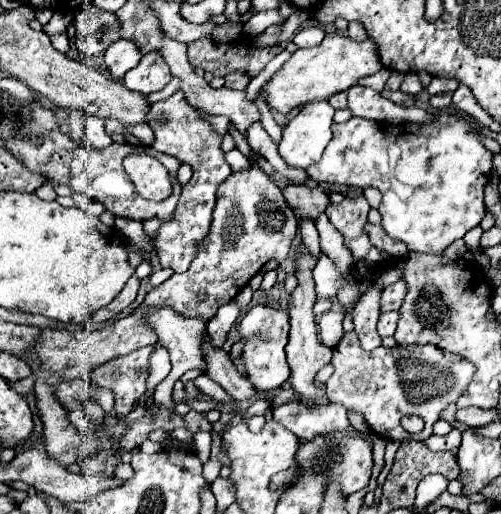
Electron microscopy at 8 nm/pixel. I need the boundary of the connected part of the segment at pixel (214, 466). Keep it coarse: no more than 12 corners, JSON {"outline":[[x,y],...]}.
{"outline":[[209,460],[203,466],[203,476],[213,482],[219,476],[221,462]]}

